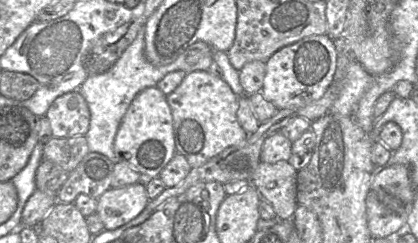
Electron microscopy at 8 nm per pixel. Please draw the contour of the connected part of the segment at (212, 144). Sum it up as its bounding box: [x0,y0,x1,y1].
[166,71,249,168]

